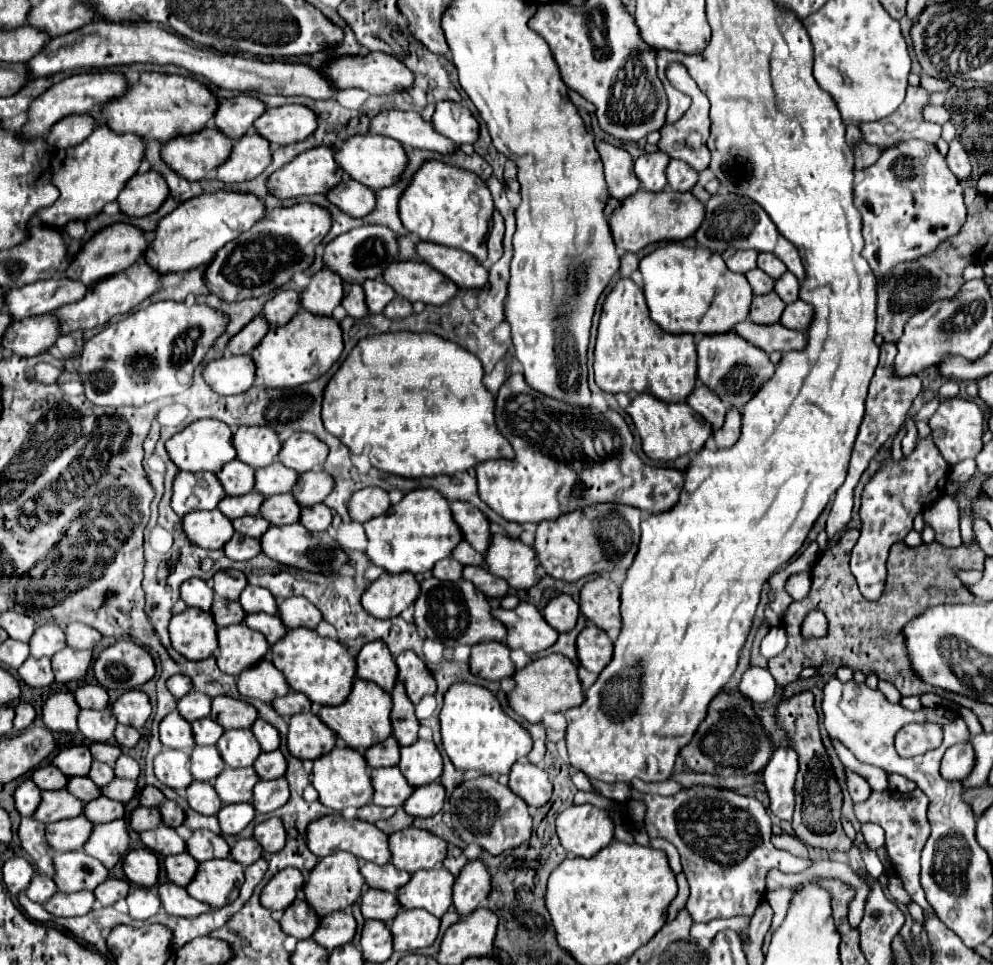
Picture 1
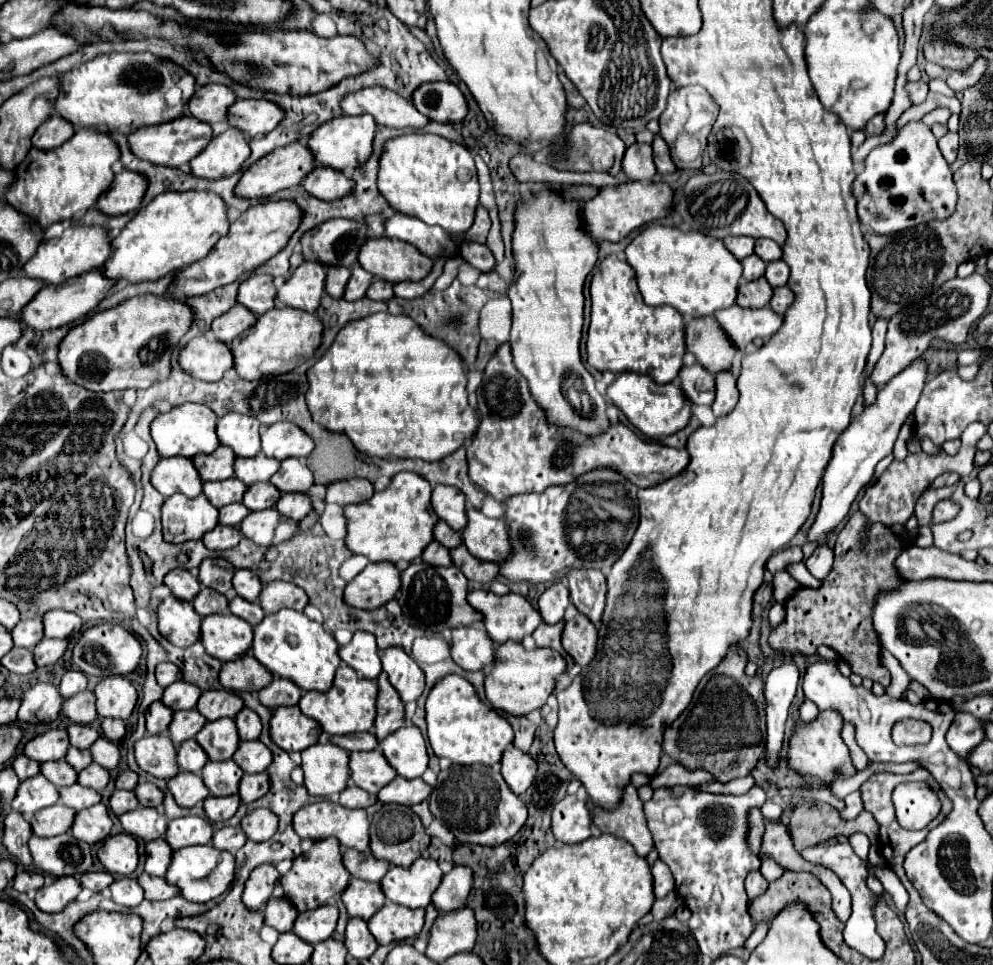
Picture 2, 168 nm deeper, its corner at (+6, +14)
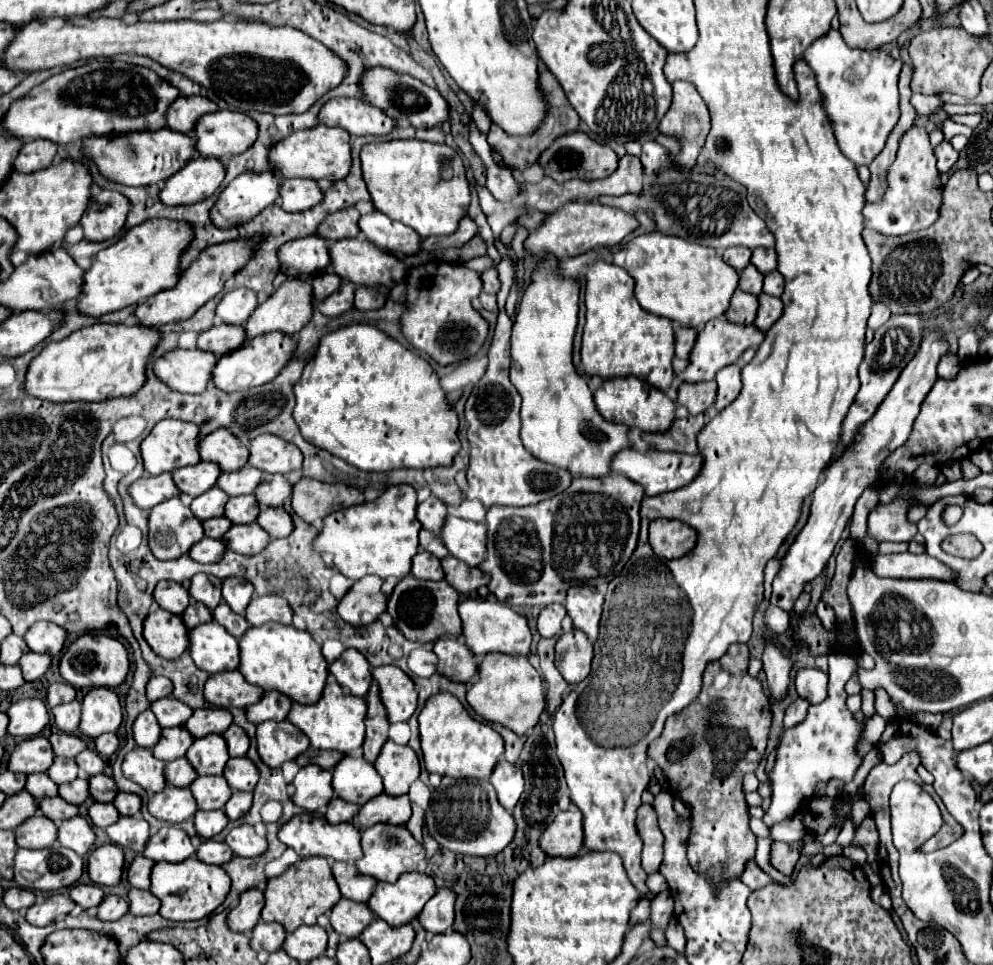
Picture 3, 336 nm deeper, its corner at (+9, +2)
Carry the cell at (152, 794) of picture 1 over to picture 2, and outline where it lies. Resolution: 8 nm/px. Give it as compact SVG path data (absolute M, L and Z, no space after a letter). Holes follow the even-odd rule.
M123 770L117 778L115 778L115 786L119 790L133 790L139 784L139 774L133 770Z

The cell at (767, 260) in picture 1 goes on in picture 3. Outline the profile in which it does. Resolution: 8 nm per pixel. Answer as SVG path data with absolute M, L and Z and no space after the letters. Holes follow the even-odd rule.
M756 248L752 252L752 258L750 262L762 272L762 274L768 274L776 268L776 250L774 248Z

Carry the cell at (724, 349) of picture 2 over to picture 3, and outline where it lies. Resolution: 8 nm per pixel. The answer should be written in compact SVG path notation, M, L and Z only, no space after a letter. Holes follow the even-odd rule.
M678 328L676 330L676 342L674 342L674 350L676 350L676 356L686 360L688 354L690 354L690 348L694 346L694 340L696 340L696 330L694 328Z

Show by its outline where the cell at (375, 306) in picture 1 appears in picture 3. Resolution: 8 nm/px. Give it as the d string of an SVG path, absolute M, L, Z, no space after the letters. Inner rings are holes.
M344 282L336 292L332 292L328 298L324 298L322 302L312 300L312 304L324 314L324 316L340 316L346 310L352 308L352 296L354 296L354 284L352 282Z

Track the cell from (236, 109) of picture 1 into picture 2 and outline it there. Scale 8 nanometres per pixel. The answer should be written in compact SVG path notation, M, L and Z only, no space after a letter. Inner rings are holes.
M207 84L201 86L195 96L189 100L189 112L207 122L207 124L221 124L227 122L229 106L237 102L237 94L231 86L225 84Z

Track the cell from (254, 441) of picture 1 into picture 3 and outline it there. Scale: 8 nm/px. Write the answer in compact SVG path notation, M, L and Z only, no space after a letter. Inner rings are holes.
M226 428L200 438L198 452L202 460L216 462L222 472L236 472L248 462L248 448Z

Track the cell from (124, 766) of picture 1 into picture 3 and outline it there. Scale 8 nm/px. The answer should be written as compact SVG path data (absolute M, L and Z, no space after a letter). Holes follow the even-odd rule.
M84 750L84 752L80 752L80 756L76 756L76 764L78 764L78 768L82 768L88 776L94 776L94 774L100 774L100 772L104 772L104 768L106 768L106 764L104 764L104 760L94 752L94 750Z

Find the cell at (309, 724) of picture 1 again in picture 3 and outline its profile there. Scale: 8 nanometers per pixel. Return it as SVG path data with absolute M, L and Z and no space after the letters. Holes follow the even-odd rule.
M288 720L260 722L256 726L258 754L260 754L262 762L270 768L280 768L286 760L294 760L308 746L310 746L308 738Z

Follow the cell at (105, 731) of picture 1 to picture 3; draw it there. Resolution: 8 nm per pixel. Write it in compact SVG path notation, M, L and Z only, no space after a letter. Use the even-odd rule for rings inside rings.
M74 700L74 702L68 702L68 704L54 706L50 710L50 714L52 714L54 724L56 724L58 730L76 732L78 730L78 722L80 722L80 702Z

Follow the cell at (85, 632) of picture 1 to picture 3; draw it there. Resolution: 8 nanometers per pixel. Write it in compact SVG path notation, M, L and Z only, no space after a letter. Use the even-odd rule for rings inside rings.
M36 622L24 634L24 640L32 652L50 654L50 656L54 656L62 650L66 638L68 638L68 634L60 626L48 624L48 622Z

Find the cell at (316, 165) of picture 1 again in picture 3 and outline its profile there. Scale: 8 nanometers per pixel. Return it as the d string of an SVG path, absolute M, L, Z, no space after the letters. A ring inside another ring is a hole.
M248 172L236 176L218 196L210 210L210 220L220 230L228 230L252 220L276 200L276 184L280 178L274 172Z

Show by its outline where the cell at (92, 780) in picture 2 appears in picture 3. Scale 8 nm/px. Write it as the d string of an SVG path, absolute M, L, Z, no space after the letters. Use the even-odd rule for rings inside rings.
M80 776L74 782L60 784L58 796L64 798L66 802L70 802L70 804L82 804L88 798L88 780L84 776Z

